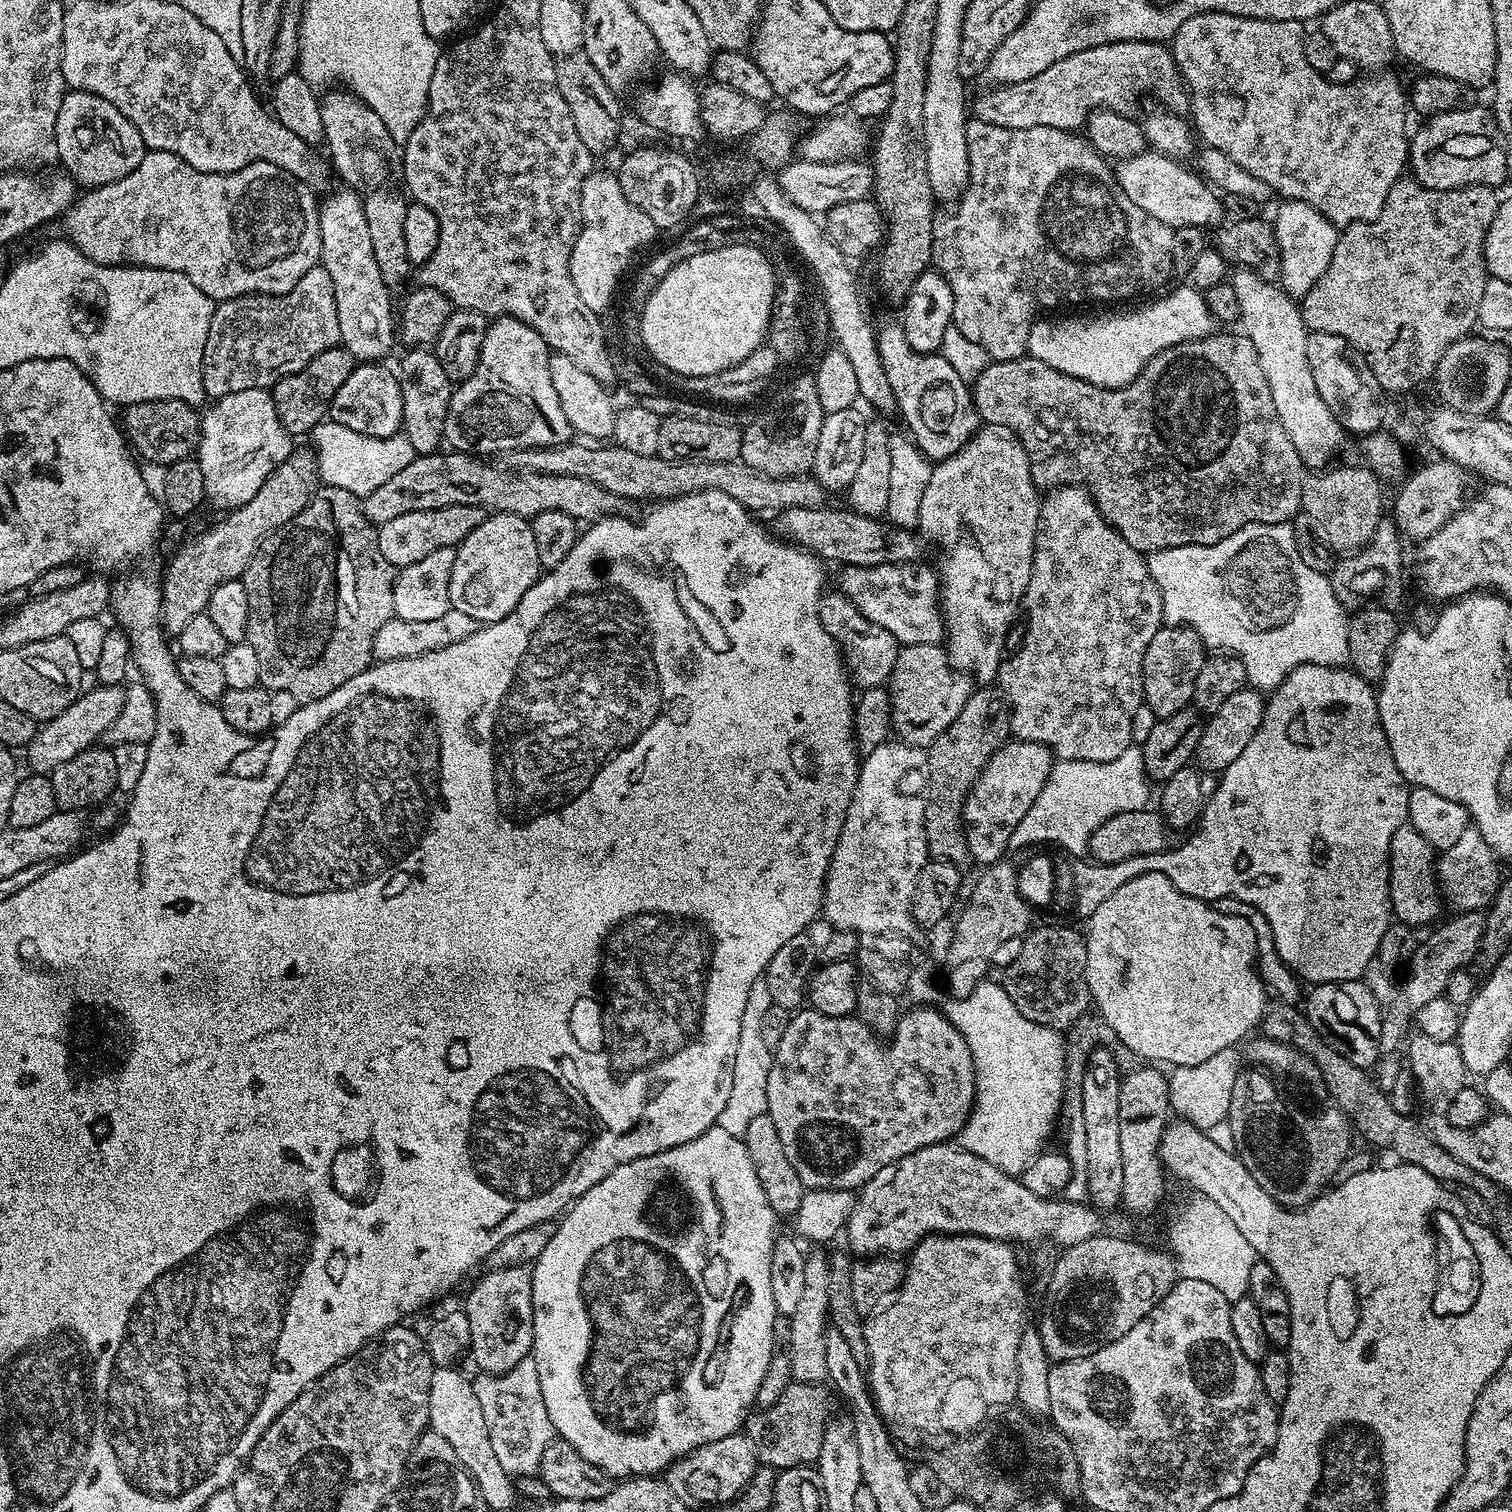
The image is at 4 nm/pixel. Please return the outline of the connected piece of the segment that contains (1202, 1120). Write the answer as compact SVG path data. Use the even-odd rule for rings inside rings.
M1231 1047L1220 1050L1213 1057L1196 1066L1174 1066L1168 1076L1169 1107L1183 1121L1198 1129L1210 1132L1218 1124L1227 1121L1230 1108L1230 1095L1234 1088L1234 1078L1240 1071L1236 1050Z

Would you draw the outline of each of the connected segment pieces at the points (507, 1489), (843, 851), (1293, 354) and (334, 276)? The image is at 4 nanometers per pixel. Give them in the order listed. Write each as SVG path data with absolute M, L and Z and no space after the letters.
M433 1367L432 1377L430 1378L430 1398L428 1399L428 1414L431 1429L446 1442L450 1442L451 1448L455 1449L458 1460L463 1465L464 1470L469 1473L472 1480L476 1483L476 1491L479 1499L485 1504L488 1503L492 1508L508 1508L518 1500L518 1495L513 1484L513 1479L509 1477L502 1466L498 1463L498 1458L494 1458L494 1446L490 1446L490 1434L486 1430L486 1417L482 1414L482 1405L478 1402L478 1394L474 1394L474 1386L469 1377L464 1377L460 1373L459 1367L450 1368Z
M889 742L863 757L856 789L850 806L844 810L842 830L836 837L836 849L824 879L822 916L832 923L833 929L855 932L864 938L875 938L891 932L908 934L914 928L912 895L918 874L930 859L930 841L924 825L925 800L908 800L907 795L896 792L896 776L900 776L904 768L920 764L920 756L924 752L925 749L915 748L913 744Z
M1237 269L1231 275L1230 283L1234 286L1234 294L1238 297L1241 331L1258 352L1259 365L1262 366L1262 372L1266 374L1275 412L1290 442L1294 442L1294 450L1298 450L1298 454L1309 469L1320 470L1331 465L1332 455L1343 446L1346 433L1344 427L1334 418L1330 406L1326 406L1326 402L1322 401L1322 396L1318 394L1318 386L1314 386L1314 376L1310 373L1310 366L1304 354L1308 331L1299 305L1277 283L1264 280L1248 269Z
M337 187L329 191L319 201L320 206L320 264L330 274L334 286L334 306L338 310L338 330L340 344L350 350L358 362L380 362L395 343L393 293L382 282L382 270L374 258L374 245L370 242L370 233L366 226L366 214L361 193L351 192L348 188Z

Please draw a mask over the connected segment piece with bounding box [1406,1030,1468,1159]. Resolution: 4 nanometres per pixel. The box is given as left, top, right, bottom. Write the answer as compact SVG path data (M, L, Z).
M1415 1031L1409 1035L1406 1042L1406 1062L1410 1064L1410 1070L1416 1082L1416 1098L1417 1101L1424 1102L1424 1118L1422 1124L1428 1130L1431 1137L1436 1141L1438 1146L1442 1146L1443 1150L1449 1151L1454 1158L1460 1159L1460 1152L1456 1152L1456 1144L1452 1144L1452 1140L1460 1140L1460 1136L1468 1136L1468 1128L1455 1128L1450 1126L1448 1121L1448 1107L1450 1102L1454 1102L1454 1094L1458 1094L1458 1090L1462 1090L1466 1086L1466 1069L1462 1062L1462 1050L1459 1043L1452 1040L1442 1040L1434 1036L1427 1036L1422 1031Z

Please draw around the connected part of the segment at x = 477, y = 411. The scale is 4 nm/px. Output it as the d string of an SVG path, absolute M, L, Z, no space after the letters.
M501 316L493 319L486 330L486 338L482 342L482 350L478 354L478 364L474 366L474 372L470 378L459 381L455 385L450 402L450 410L446 414L446 426L444 427L444 440L449 449L466 452L469 454L488 454L484 452L505 452L511 454L520 451L521 448L552 448L555 444L566 444L573 439L574 433L566 413L562 410L562 402L558 402L558 390L554 390L554 378L550 378L550 349L548 344L525 320L516 320L512 316Z

